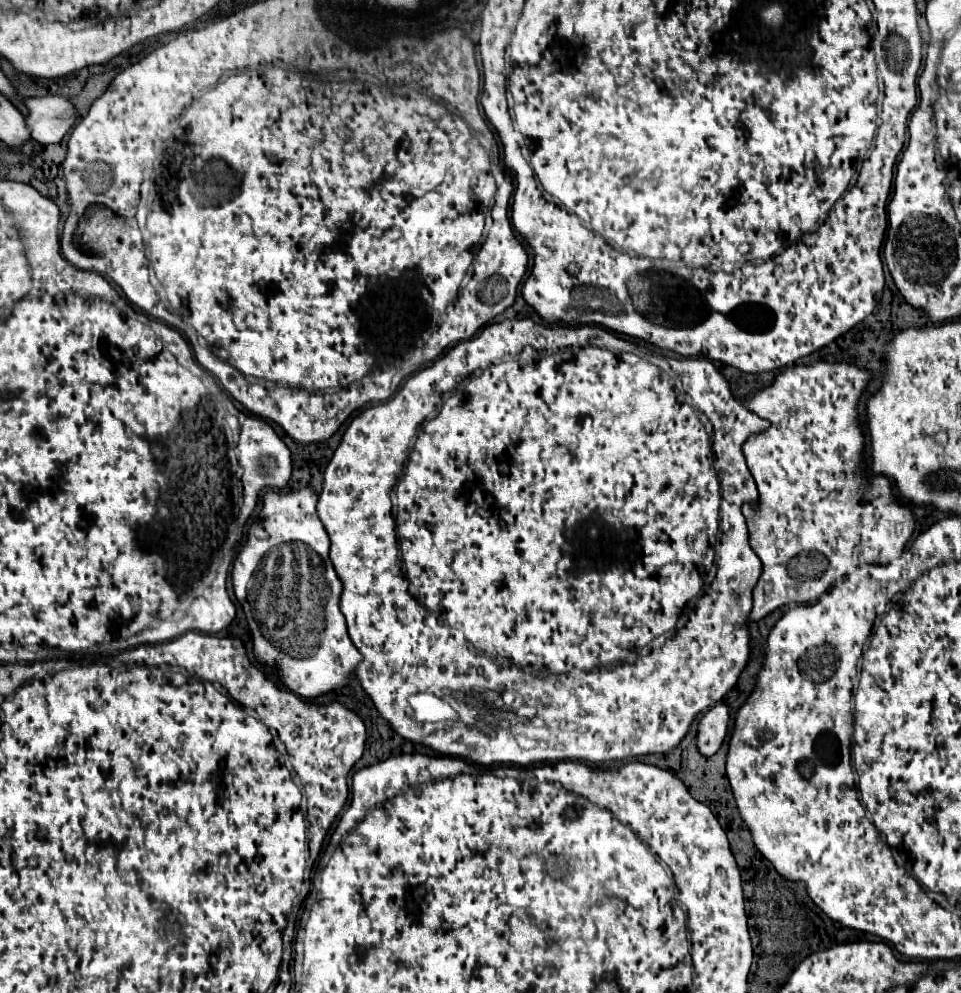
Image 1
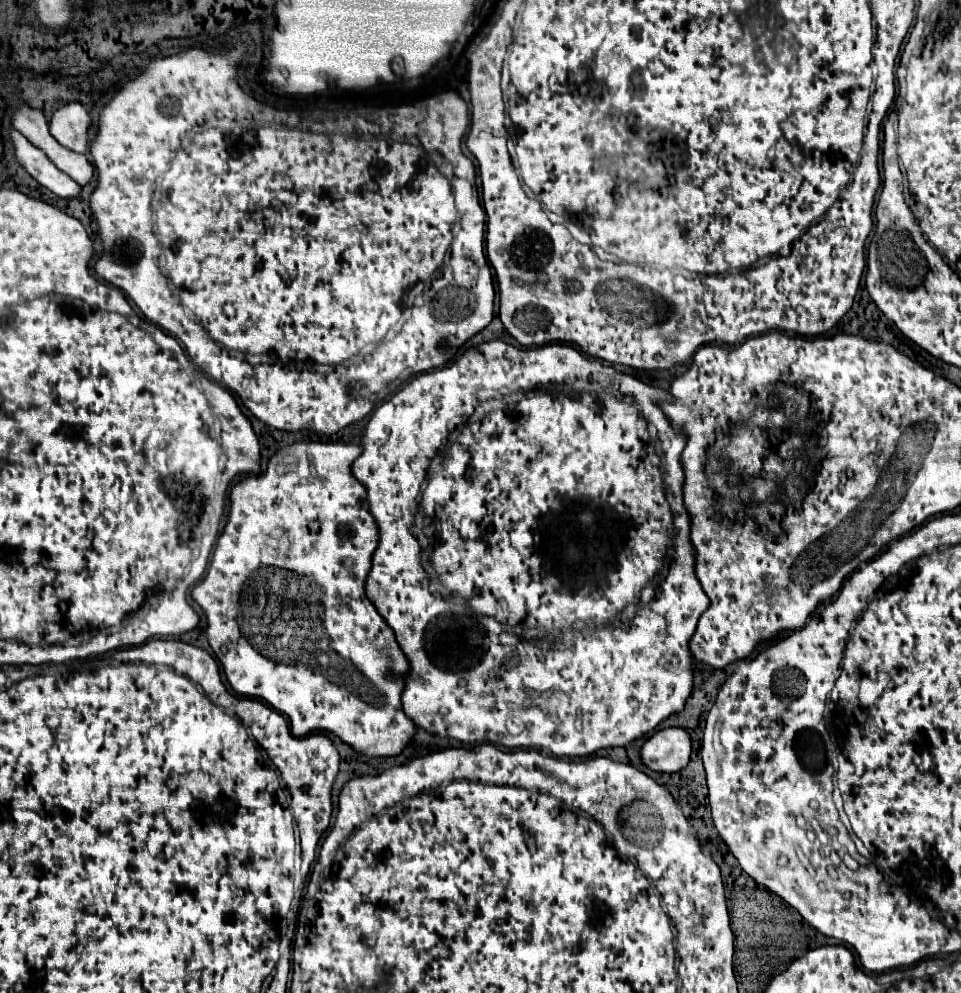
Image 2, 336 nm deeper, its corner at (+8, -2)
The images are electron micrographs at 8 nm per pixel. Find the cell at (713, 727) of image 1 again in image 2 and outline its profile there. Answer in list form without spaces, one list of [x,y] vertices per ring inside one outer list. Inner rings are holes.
[[[682,727],[656,731],[642,747],[642,761],[648,769],[662,773],[682,771],[690,763],[692,737]]]

